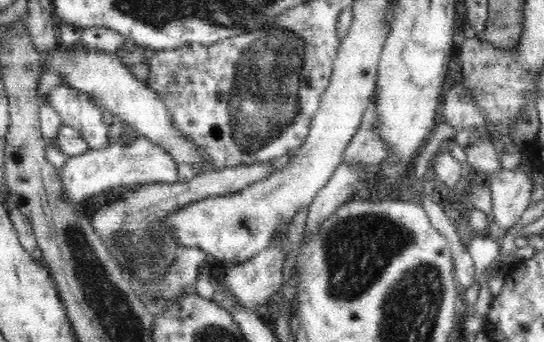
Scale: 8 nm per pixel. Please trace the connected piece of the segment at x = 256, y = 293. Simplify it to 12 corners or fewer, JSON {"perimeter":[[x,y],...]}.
{"perimeter":[[268,246],[219,282],[248,311],[282,284],[285,250]]}

